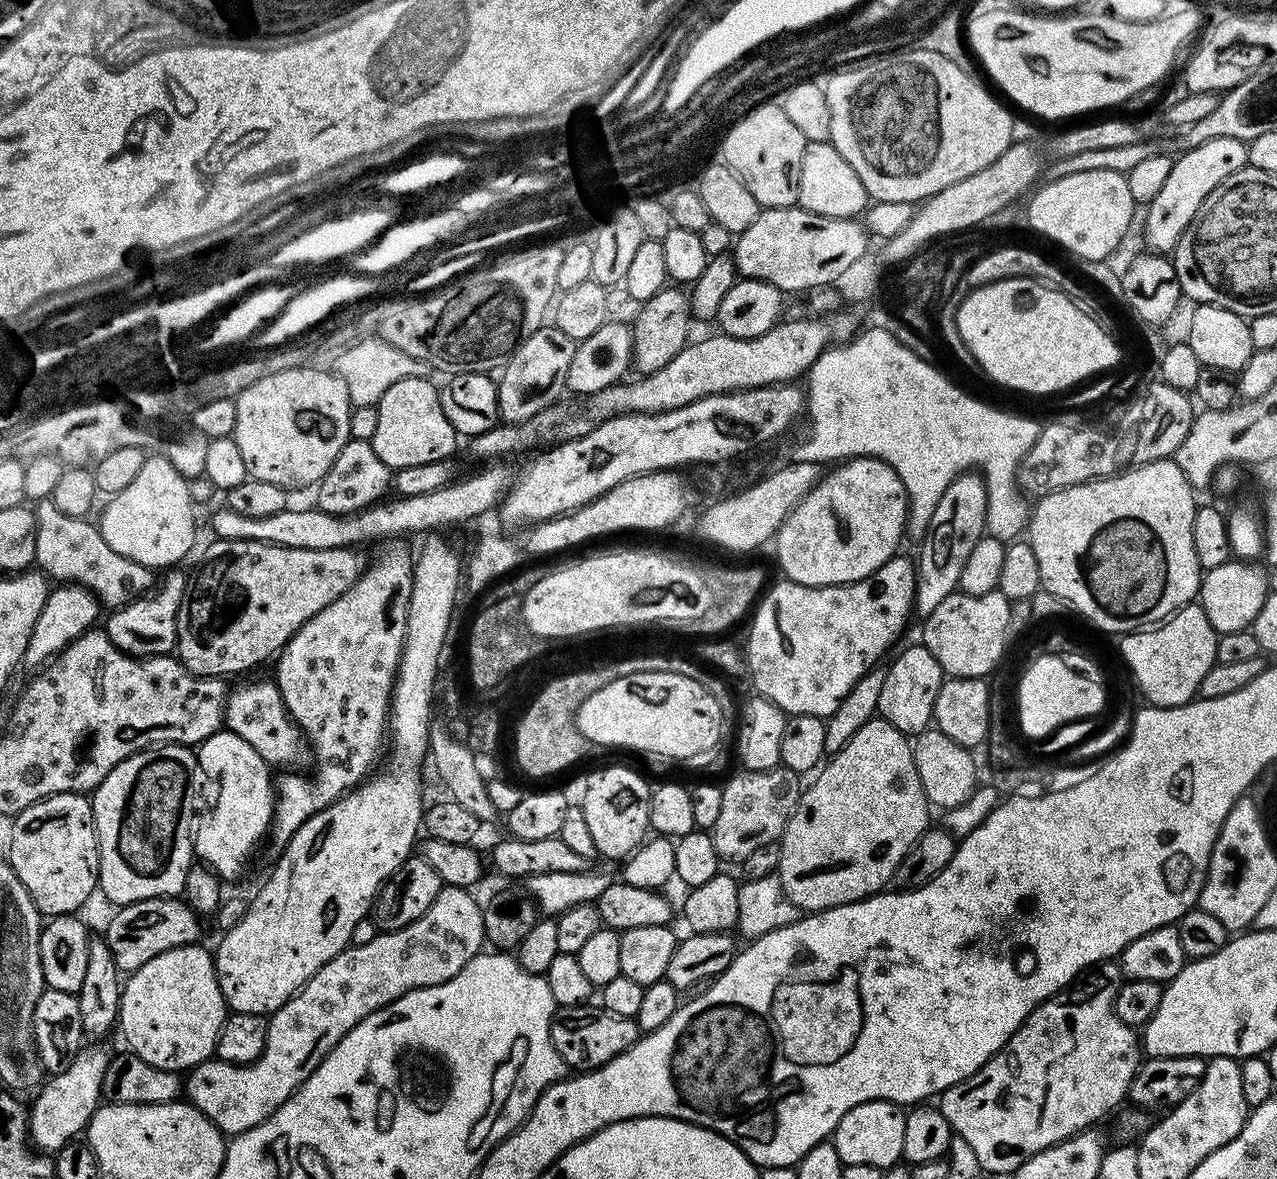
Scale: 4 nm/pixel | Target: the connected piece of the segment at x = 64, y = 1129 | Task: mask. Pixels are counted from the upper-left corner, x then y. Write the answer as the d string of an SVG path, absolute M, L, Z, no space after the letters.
M99 1043L81 1047L80 1051L70 1062L66 1070L55 1073L52 1081L45 1083L35 1093L36 1101L28 1108L28 1134L31 1143L41 1153L55 1154L61 1148L73 1143L76 1136L85 1131L92 1115L96 1112L102 1100L102 1078L106 1074L106 1066L110 1059L110 1052L99 1048Z

